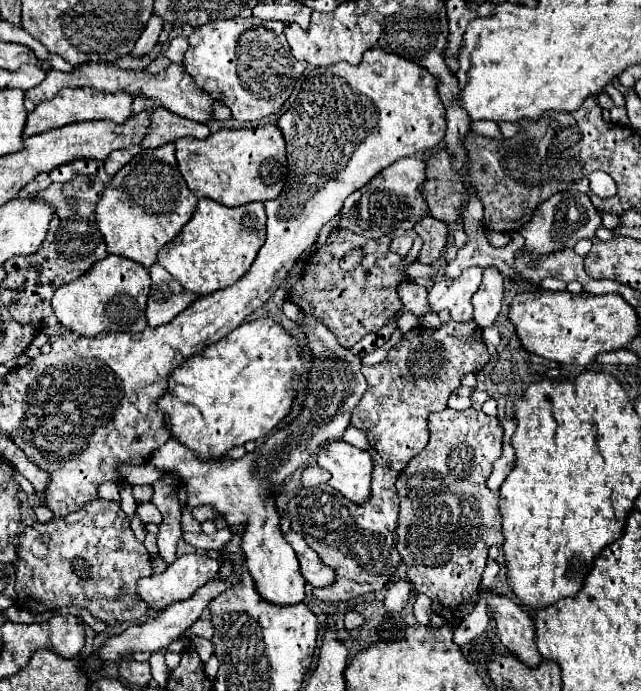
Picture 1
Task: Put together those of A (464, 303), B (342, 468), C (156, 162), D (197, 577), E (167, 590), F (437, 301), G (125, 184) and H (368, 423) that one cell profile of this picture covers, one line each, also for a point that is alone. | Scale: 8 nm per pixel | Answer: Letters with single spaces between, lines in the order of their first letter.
A F
B
C G
D E
H

